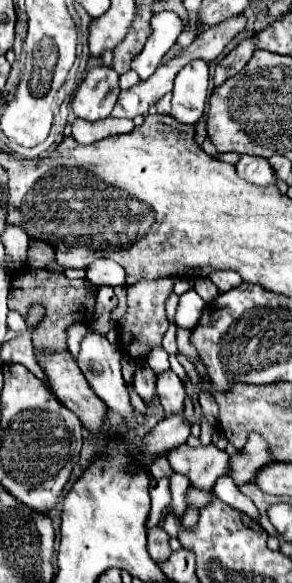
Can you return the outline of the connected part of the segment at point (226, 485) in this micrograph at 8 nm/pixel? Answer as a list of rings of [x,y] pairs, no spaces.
[[[221,476],[221,478],[215,482],[215,486],[213,486],[213,494],[215,494],[219,500],[223,500],[225,504],[229,504],[231,508],[241,510],[241,512],[245,512],[245,514],[249,514],[251,518],[257,520],[259,514],[257,514],[255,504],[253,504],[247,496],[243,496],[243,494],[239,492],[239,488],[237,488],[235,482],[233,482],[233,478]]]

